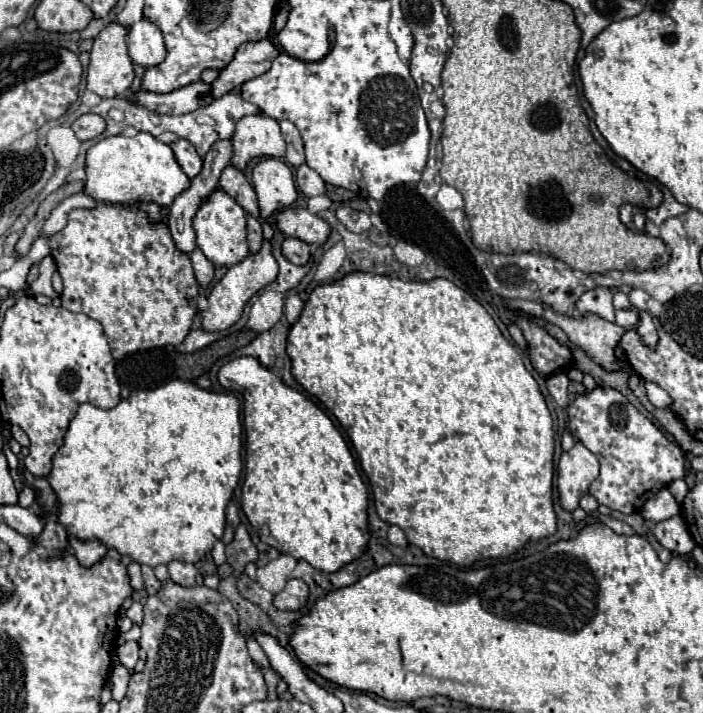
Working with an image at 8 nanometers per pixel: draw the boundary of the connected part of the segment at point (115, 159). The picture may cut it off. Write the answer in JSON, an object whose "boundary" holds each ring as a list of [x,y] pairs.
{"boundary":[[[137,133],[137,137],[107,137],[87,151],[87,179],[85,193],[97,201],[131,205],[135,201],[155,201],[169,207],[175,197],[189,189],[191,179],[177,163],[173,149],[157,141],[151,133]]]}

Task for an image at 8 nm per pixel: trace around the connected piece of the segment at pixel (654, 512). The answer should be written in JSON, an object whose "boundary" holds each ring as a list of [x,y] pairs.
{"boundary":[[[661,489],[657,491],[643,507],[641,507],[641,515],[643,519],[651,521],[651,523],[659,523],[665,521],[669,517],[679,515],[679,503],[675,501],[675,497],[669,493],[669,489]]]}

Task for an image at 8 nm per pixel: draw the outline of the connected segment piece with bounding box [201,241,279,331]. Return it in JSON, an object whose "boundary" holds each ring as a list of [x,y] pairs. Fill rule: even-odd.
{"boundary":[[[263,241],[261,249],[257,253],[251,253],[245,257],[245,261],[241,261],[241,265],[229,267],[225,277],[213,287],[211,295],[209,295],[209,309],[203,313],[203,329],[207,331],[223,331],[227,327],[231,327],[233,323],[239,321],[245,305],[249,303],[249,299],[261,291],[263,287],[267,287],[269,283],[275,281],[277,277],[277,261],[273,257],[273,247],[269,241]]]}

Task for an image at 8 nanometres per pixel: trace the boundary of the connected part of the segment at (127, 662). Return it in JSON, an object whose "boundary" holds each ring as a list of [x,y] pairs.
{"boundary":[[[127,641],[123,645],[117,647],[117,657],[119,657],[119,663],[125,665],[127,669],[133,671],[137,661],[139,661],[139,643],[137,641]]]}

